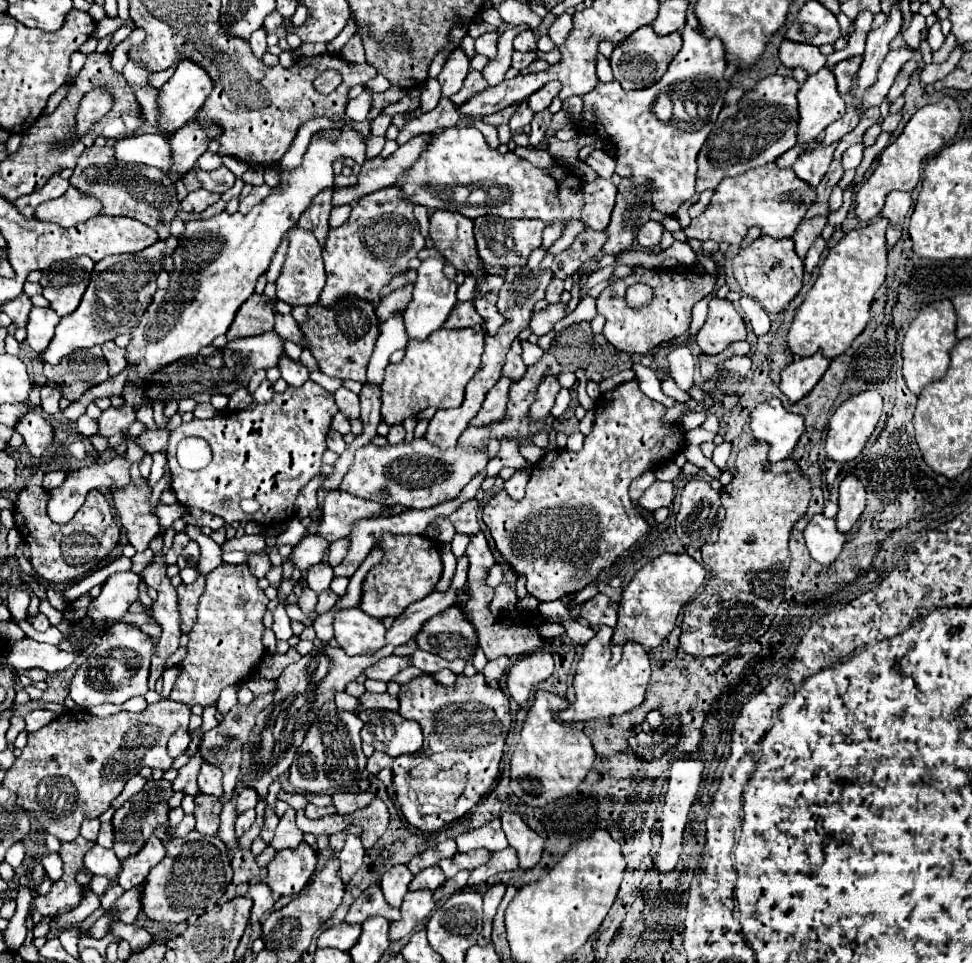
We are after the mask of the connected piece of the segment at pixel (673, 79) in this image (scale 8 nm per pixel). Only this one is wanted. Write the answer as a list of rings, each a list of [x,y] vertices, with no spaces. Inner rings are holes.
[[[686,27],[682,31],[682,41],[682,49],[672,59],[664,77],[648,89],[626,91],[618,81],[598,81],[596,87],[582,97],[582,119],[574,123],[580,135],[596,135],[602,141],[614,143],[618,155],[626,157],[616,159],[618,173],[640,179],[636,183],[652,181],[654,209],[668,215],[674,215],[680,205],[694,195],[696,155],[712,131],[712,125],[722,109],[722,97],[730,87],[724,79],[726,59],[720,39],[708,39],[700,35],[700,31]],[[660,95],[668,95],[672,103],[682,103],[684,115],[674,113],[670,119],[660,119],[654,113],[654,105]]]

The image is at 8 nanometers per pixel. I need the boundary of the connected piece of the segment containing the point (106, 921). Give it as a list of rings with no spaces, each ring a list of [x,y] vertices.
[[[104,913],[92,927],[90,927],[90,931],[88,931],[88,935],[90,937],[94,937],[94,939],[100,939],[100,937],[104,937],[106,933],[108,933],[108,925],[114,921],[114,913]]]

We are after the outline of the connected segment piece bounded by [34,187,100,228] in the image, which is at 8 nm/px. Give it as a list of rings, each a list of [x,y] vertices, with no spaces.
[[[68,187],[68,191],[62,197],[42,203],[36,209],[34,219],[68,228],[76,223],[82,223],[84,219],[98,215],[98,211],[100,211],[100,201],[96,201],[94,197],[82,195],[74,187]]]

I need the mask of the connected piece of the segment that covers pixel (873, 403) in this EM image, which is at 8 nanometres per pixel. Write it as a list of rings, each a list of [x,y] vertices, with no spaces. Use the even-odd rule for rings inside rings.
[[[862,391],[854,397],[850,397],[848,401],[844,401],[830,419],[828,437],[826,437],[826,445],[824,445],[826,455],[836,463],[854,461],[862,453],[866,441],[870,439],[880,415],[882,415],[882,397],[876,391]]]

